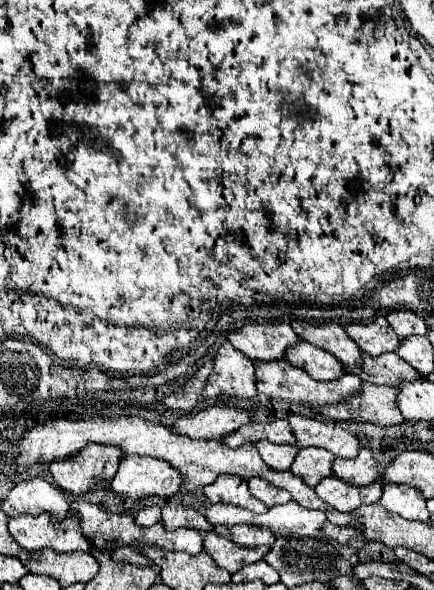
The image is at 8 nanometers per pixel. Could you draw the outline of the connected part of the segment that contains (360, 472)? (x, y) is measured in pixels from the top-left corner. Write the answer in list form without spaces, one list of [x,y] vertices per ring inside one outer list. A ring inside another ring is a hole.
[[[361,447],[355,459],[337,457],[333,461],[333,475],[341,477],[345,483],[351,483],[351,485],[369,485],[379,479],[379,471],[377,471],[373,453],[365,447]]]

